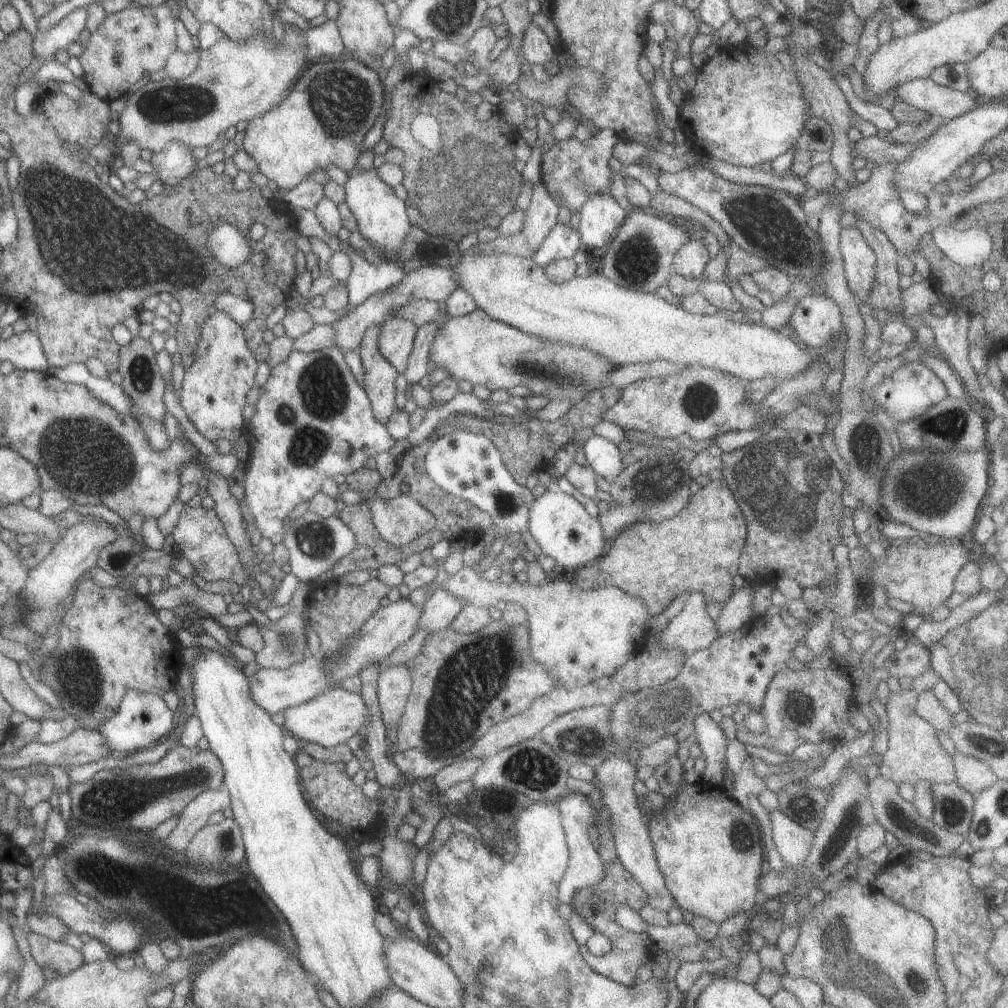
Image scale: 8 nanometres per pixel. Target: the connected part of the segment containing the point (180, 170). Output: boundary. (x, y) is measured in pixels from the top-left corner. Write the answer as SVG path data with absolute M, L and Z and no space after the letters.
M179 142L165 143L163 150L152 152L150 163L152 173L161 180L163 185L179 184L197 165L191 156L192 148Z

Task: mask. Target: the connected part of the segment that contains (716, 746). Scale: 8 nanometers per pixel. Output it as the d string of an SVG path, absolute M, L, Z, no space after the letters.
M706 712L696 716L692 723L694 727L692 735L695 736L697 746L705 761L705 768L699 777L707 784L717 787L727 770L725 767L727 739L721 731L720 724L709 718L709 714Z

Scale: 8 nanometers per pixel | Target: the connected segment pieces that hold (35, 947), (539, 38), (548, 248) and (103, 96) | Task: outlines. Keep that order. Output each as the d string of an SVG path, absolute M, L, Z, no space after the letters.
M25 931L24 935L33 962L41 968L66 975L84 962L81 952L63 941L52 941L31 931Z
M530 22L525 26L525 32L521 36L520 53L523 60L529 65L541 64L545 66L553 56L553 46L539 27Z
M557 223L551 228L551 232L547 233L545 240L533 252L531 258L533 264L542 267L553 260L572 258L573 254L581 248L577 231L570 228L569 225Z
M164 3L154 7L125 7L104 16L89 33L82 52L76 57L82 71L81 79L97 98L110 103L130 92L146 77L164 67L167 57L176 49L175 10Z

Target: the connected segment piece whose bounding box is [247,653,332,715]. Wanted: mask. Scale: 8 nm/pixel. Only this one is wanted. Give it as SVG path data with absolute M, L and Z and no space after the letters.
M306 653L303 660L290 664L284 669L260 668L253 675L247 677L249 698L267 712L275 714L282 712L291 706L307 702L313 696L317 696L330 688L329 676L323 670L323 661L317 660L312 654Z

